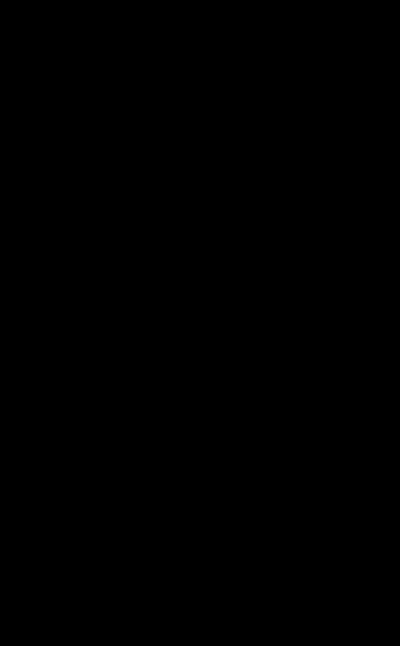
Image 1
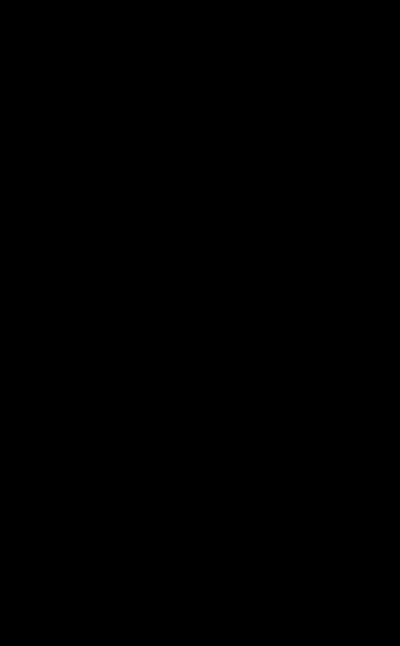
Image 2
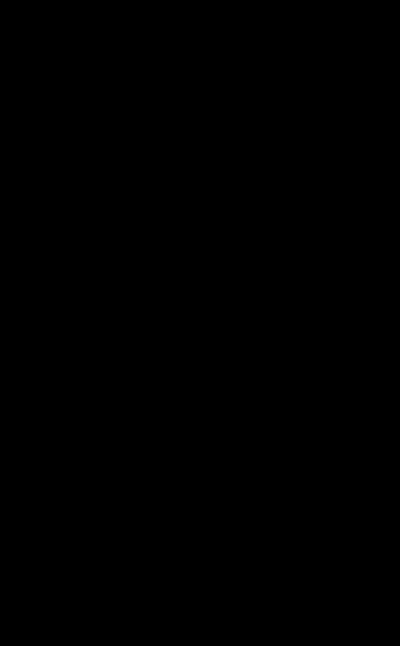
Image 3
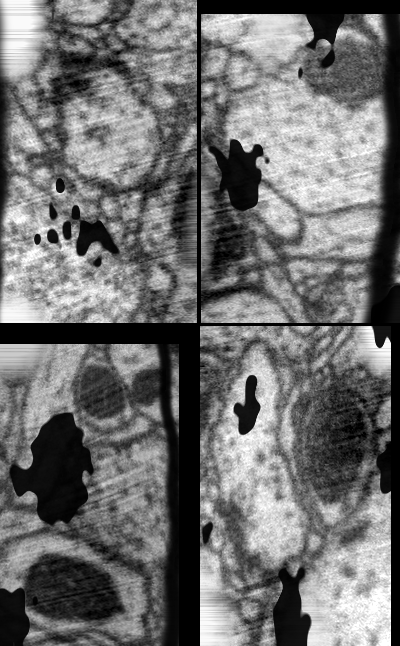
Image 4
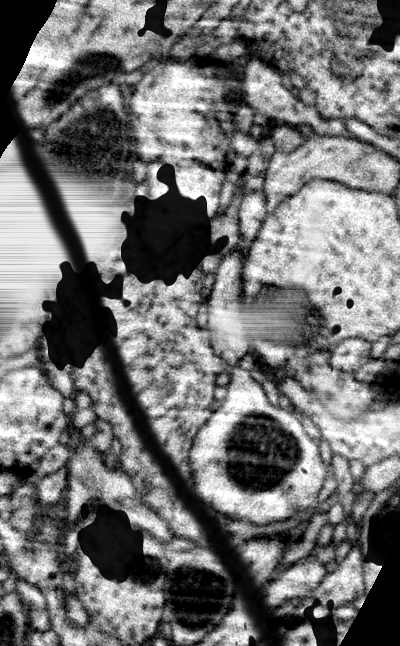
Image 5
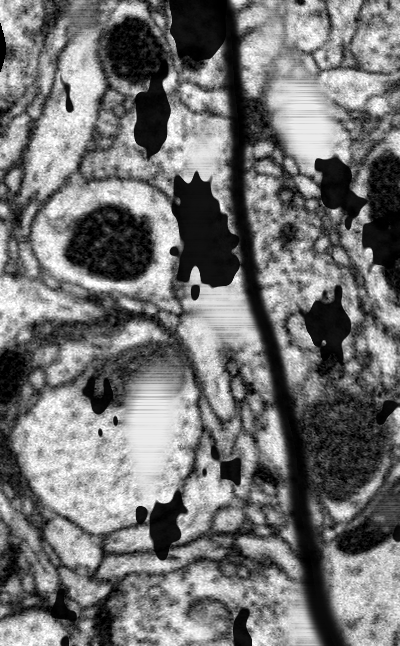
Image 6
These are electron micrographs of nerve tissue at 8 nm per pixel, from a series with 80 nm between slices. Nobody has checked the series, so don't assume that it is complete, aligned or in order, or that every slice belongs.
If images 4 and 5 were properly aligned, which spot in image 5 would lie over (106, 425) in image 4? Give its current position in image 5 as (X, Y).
(209, 564)

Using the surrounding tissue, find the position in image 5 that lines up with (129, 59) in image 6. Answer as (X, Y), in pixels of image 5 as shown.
(207, 589)

